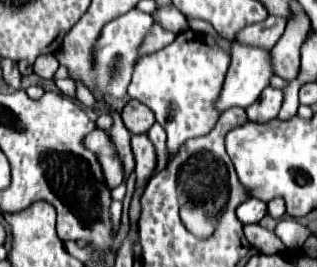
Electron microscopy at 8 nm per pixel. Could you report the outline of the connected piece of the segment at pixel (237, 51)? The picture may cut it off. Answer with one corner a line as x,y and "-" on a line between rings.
232,42
234,58
228,68
216,110
222,114
228,108
248,108
260,92
268,86
272,70
268,64
268,50
248,48

